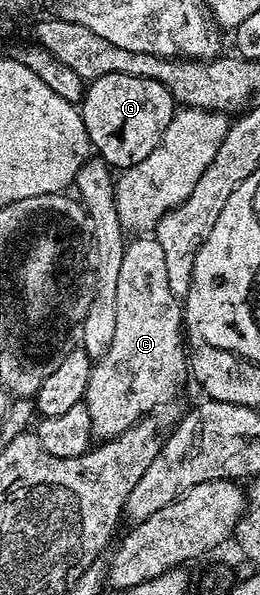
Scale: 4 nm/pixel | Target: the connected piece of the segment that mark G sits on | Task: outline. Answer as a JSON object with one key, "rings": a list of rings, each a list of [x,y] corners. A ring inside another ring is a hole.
{"rings":[[[104,73],[104,77],[86,83],[80,110],[96,155],[111,169],[125,169],[144,161],[156,149],[164,129],[168,129],[168,121],[172,121],[176,104],[172,93],[160,81],[128,77],[128,73]]]}

